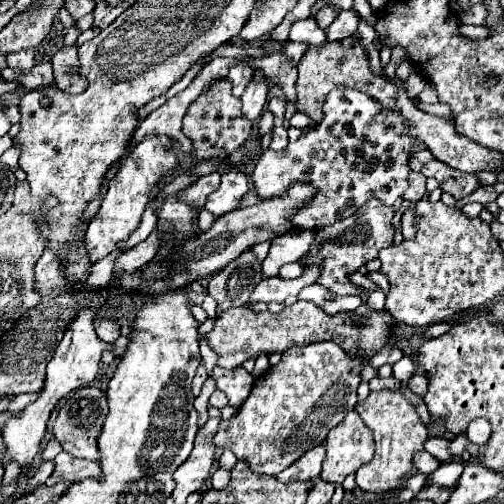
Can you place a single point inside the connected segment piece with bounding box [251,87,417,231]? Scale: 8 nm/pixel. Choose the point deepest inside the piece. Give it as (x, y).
(360, 150)

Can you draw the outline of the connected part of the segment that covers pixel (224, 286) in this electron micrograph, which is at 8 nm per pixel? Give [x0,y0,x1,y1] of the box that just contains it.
[207,249,263,311]

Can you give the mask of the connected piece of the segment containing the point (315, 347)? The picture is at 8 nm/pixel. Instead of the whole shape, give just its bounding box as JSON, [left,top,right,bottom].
[213,343,365,475]

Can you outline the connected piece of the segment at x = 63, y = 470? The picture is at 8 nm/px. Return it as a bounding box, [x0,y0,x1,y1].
[47,451,99,485]

